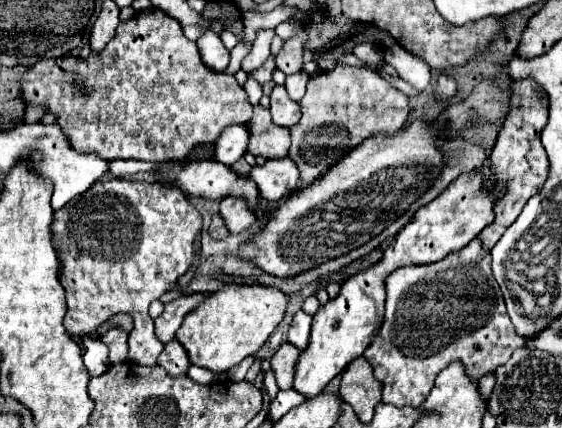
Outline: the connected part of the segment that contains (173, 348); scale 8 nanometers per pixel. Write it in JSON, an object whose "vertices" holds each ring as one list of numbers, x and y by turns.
{"vertices":[[171,340,165,344,163,352,157,358,157,364,163,366,167,374,173,374,173,376,185,376,187,370,191,368,189,356,185,354,185,348,177,340]]}

